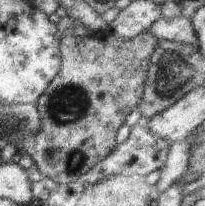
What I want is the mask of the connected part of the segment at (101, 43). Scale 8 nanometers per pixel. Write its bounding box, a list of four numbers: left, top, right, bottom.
[19,31,158,185]

